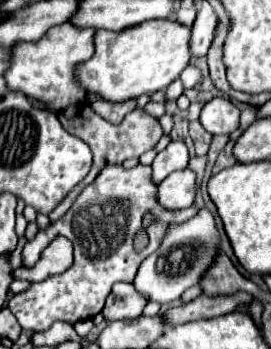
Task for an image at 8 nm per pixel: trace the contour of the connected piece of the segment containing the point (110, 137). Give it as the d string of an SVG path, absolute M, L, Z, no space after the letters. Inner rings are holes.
M89 105L65 107L65 111L59 111L57 117L59 117L59 121L61 121L61 125L65 127L67 133L71 133L71 135L83 139L83 141L91 147L91 151L93 151L93 165L91 165L89 175L87 175L77 187L73 187L73 191L69 191L69 195L65 195L65 199L47 215L51 221L57 221L57 219L61 219L61 217L67 213L67 209L73 205L75 197L97 177L97 173L99 173L107 163L117 163L117 165L119 165L119 163L123 163L123 161L129 159L129 157L139 157L141 153L153 149L153 147L157 145L157 141L161 139L161 135L163 135L163 129L161 129L161 125L159 125L159 119L151 117L151 115L145 113L143 109L131 111L129 115L125 115L125 119L123 119L119 125L107 123L107 121L101 119L101 115L97 115Z

